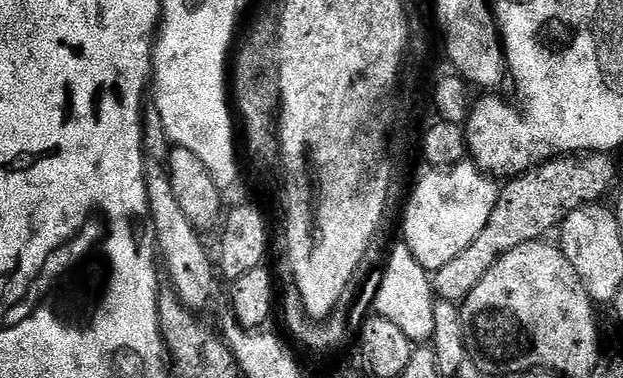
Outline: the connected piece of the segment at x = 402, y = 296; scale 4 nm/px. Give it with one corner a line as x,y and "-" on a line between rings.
403,244
391,247
374,290
374,310
377,315
390,320
404,332
413,344
431,343
434,336
434,304
438,301
434,293
434,282
429,271
414,260
414,252

